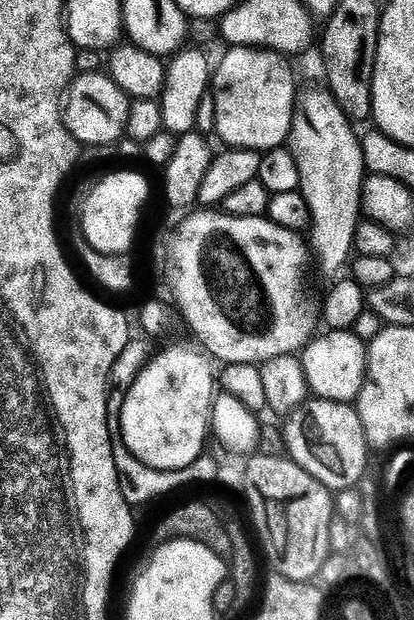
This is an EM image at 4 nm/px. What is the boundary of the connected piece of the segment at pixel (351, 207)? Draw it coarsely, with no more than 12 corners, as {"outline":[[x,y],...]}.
{"outline":[[337,101],[295,114],[300,167],[318,253],[354,253],[367,172],[361,138]]}

